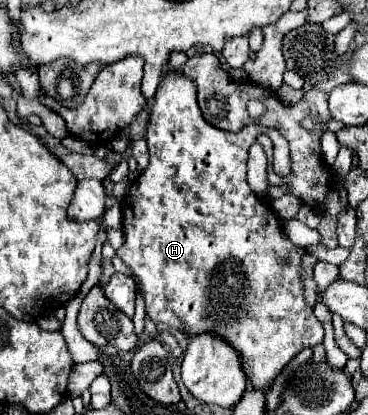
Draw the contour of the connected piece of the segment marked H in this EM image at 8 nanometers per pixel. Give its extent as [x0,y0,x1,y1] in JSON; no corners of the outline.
[116,73,324,391]

